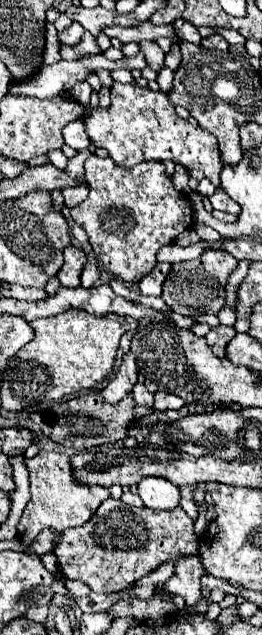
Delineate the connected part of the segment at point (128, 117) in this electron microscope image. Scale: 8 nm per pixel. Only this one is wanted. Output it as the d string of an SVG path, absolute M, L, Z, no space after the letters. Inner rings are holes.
M114 83L110 89L110 97L112 97L112 105L108 109L102 109L102 107L94 109L88 117L84 117L84 125L86 125L86 133L88 133L90 141L96 147L106 147L110 157L116 161L116 165L134 167L136 163L142 163L148 159L154 159L154 161L172 159L172 161L180 161L188 171L190 169L204 171L206 179L210 179L214 183L214 187L218 187L216 163L220 163L222 159L220 159L220 149L216 143L216 137L212 133L208 133L206 129L194 127L186 119L180 119L166 93L162 93L162 91L156 93L156 91L150 91L148 87L138 87L136 83L132 83L132 85Z

